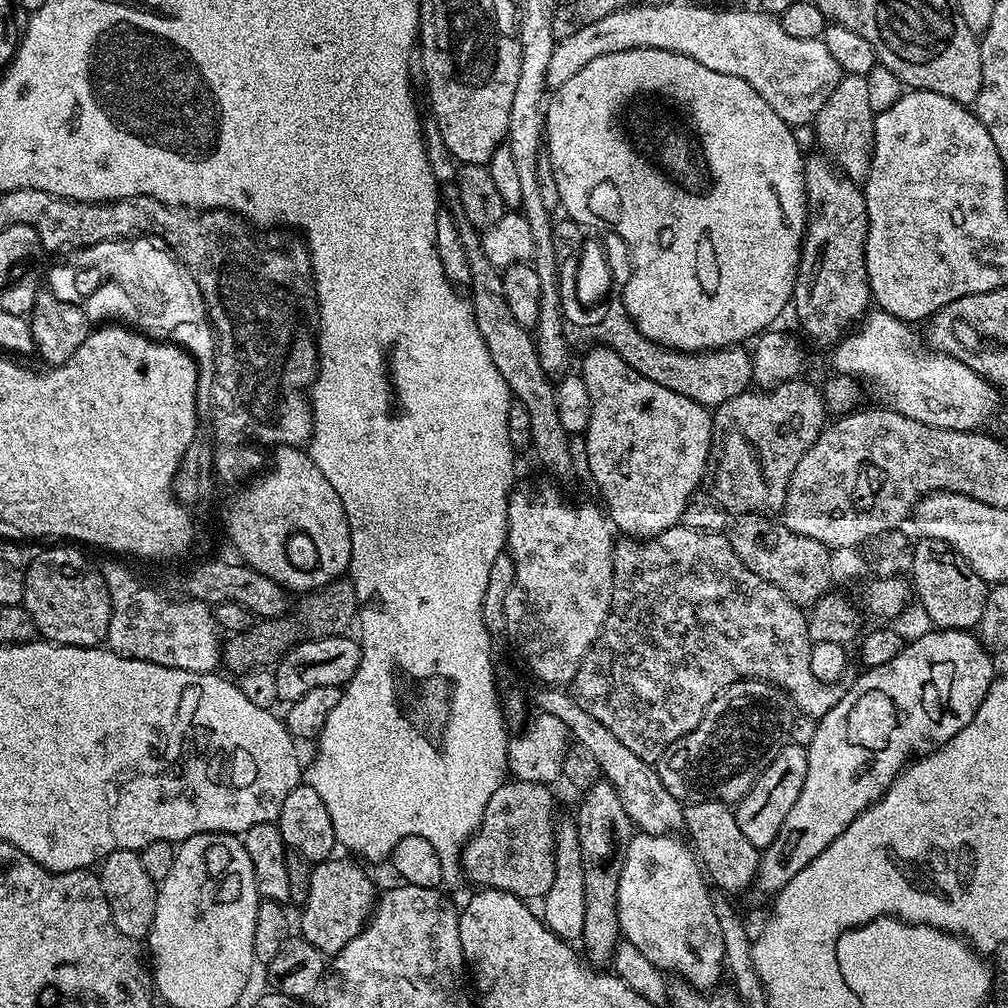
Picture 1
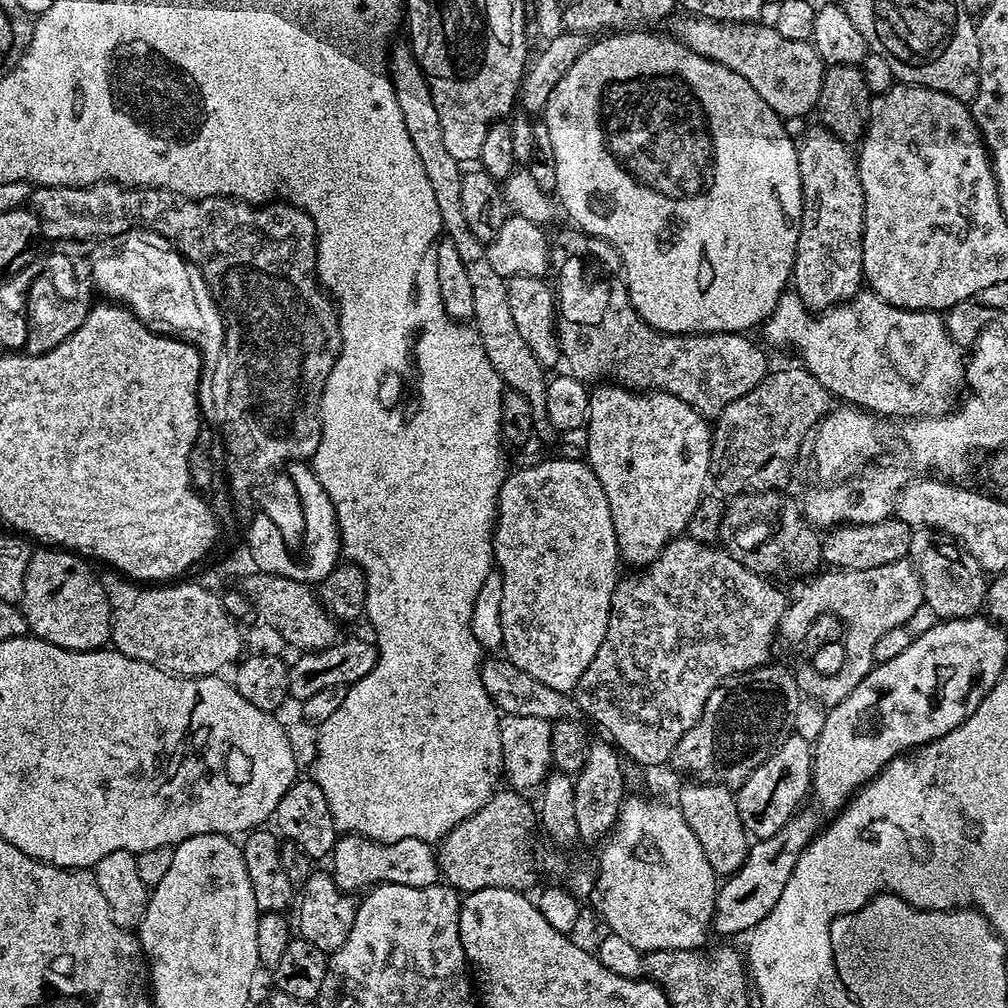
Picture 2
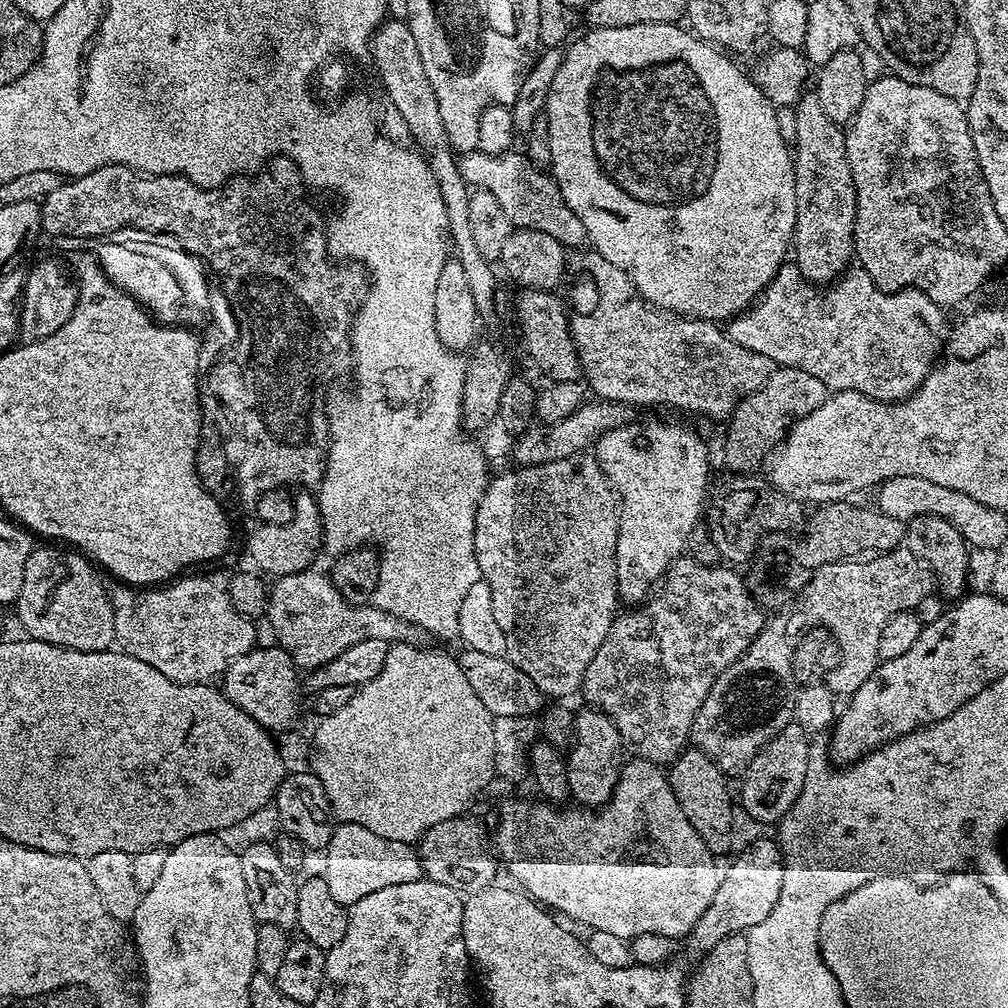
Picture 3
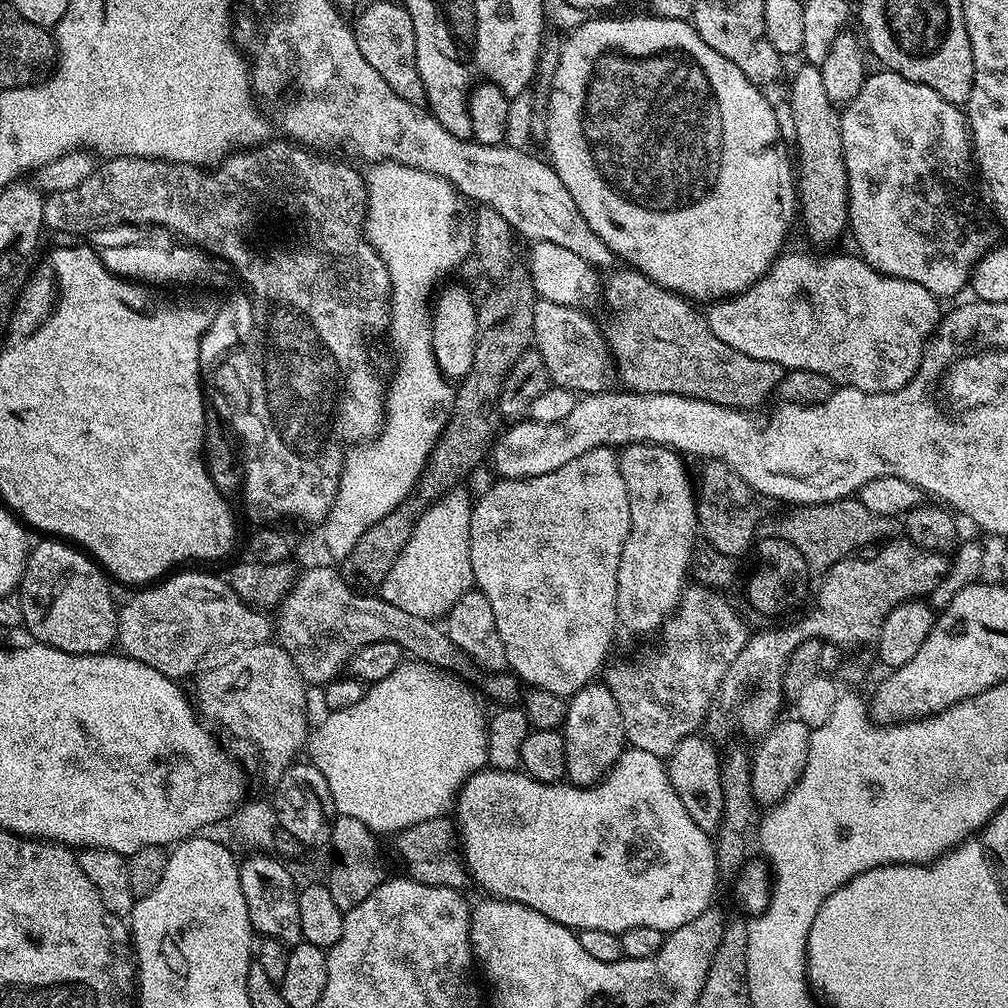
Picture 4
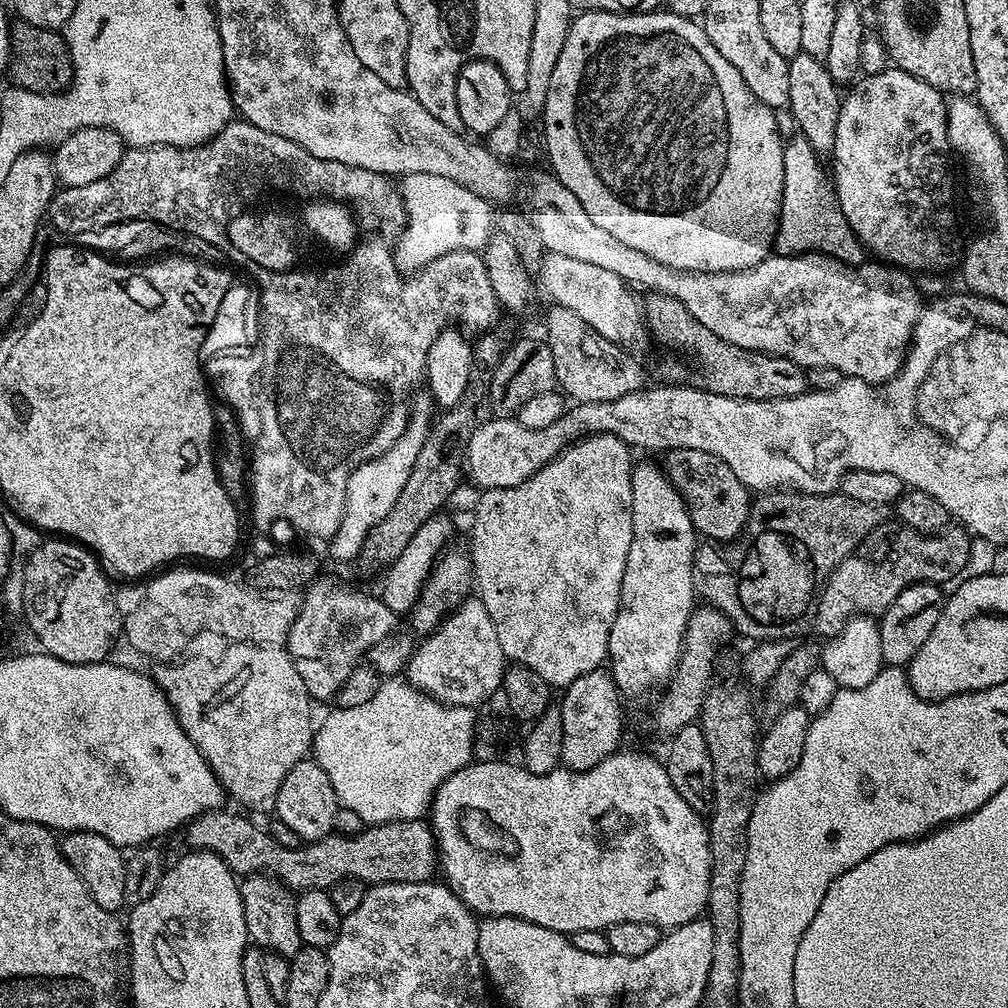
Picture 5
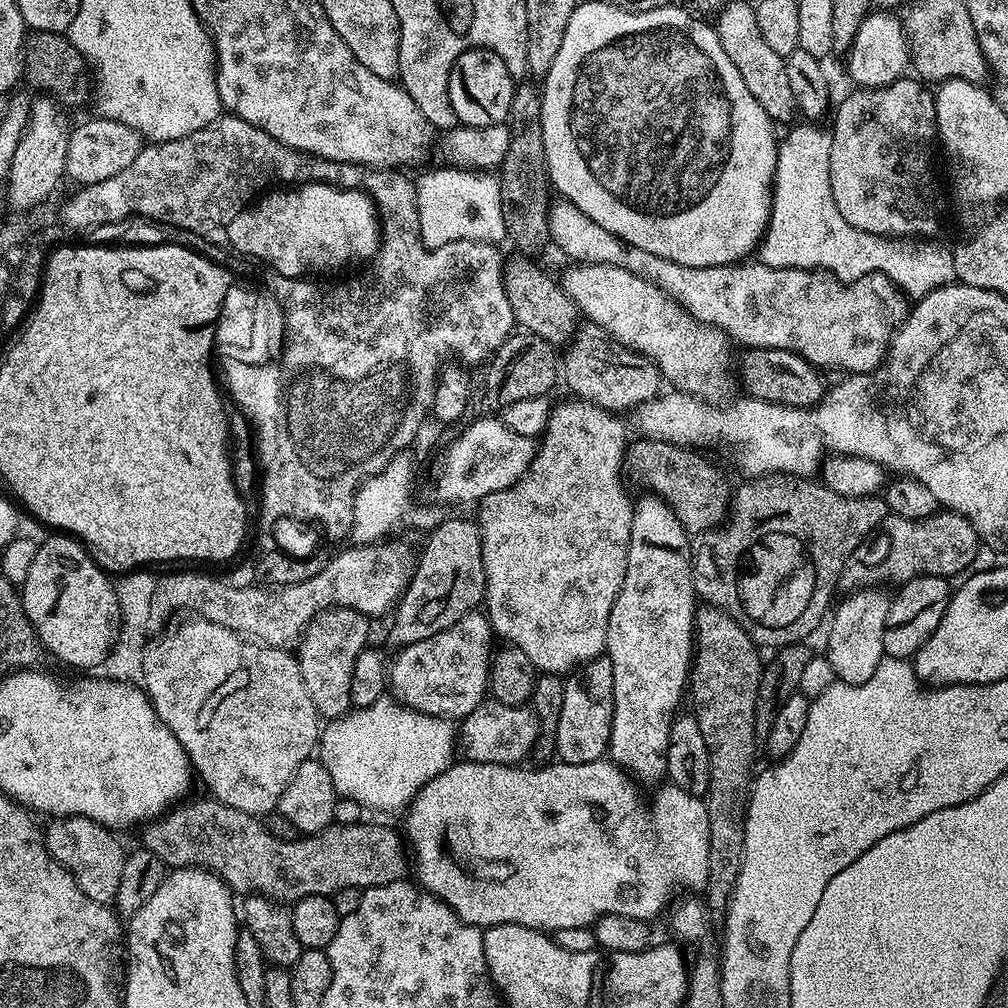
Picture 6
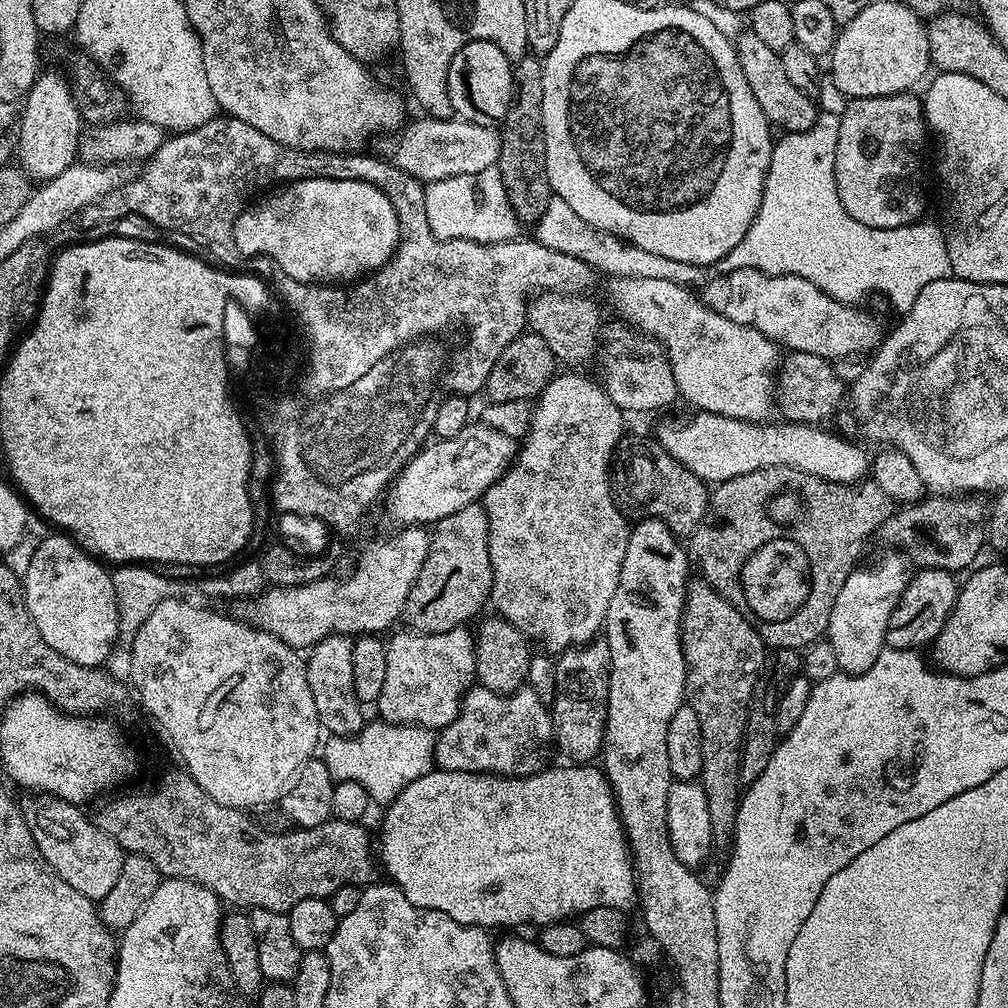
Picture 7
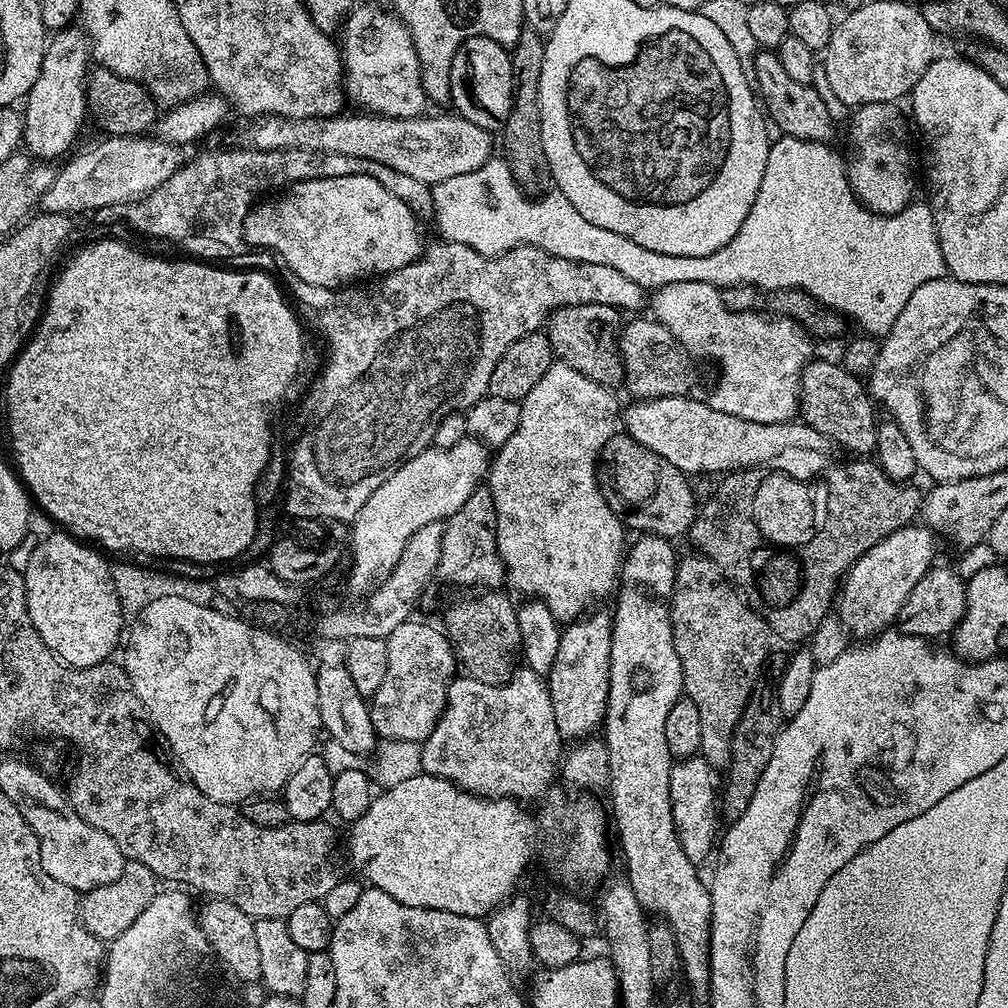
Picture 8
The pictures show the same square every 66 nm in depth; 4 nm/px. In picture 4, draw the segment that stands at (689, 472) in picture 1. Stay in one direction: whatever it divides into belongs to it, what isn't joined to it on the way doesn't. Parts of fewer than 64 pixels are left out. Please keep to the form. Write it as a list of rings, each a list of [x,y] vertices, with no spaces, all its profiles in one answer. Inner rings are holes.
[[[630,444],[619,453],[618,463],[622,482],[626,482],[626,494],[630,498],[630,534],[626,538],[626,546],[622,546],[622,562],[618,562],[618,590],[616,591],[616,618],[621,629],[633,632],[636,636],[648,636],[659,633],[668,617],[680,605],[680,595],[684,593],[686,581],[690,576],[690,565],[693,545],[698,540],[698,525],[696,522],[696,494],[694,480],[688,477],[688,468],[684,465],[685,457],[673,448],[664,448],[660,444]]]

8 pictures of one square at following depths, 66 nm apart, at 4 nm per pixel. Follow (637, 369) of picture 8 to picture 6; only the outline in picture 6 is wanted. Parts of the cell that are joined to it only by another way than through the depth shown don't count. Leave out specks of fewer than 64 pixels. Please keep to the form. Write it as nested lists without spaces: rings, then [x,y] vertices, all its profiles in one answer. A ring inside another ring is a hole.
[[[587,322],[579,325],[578,331],[573,335],[566,351],[562,356],[562,380],[568,383],[568,388],[575,397],[596,404],[613,414],[624,414],[624,411],[635,409],[638,404],[661,395],[662,377],[654,361],[648,360],[640,352],[632,352],[628,348],[617,347],[612,337],[605,334],[597,324]]]

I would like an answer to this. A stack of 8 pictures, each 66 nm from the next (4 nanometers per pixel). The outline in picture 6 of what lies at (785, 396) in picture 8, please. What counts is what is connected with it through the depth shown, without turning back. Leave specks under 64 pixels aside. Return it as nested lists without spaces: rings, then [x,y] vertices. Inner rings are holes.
[[[579,262],[568,267],[572,268],[564,272],[564,280],[562,279],[564,293],[573,300],[581,317],[587,323],[597,324],[619,347],[640,352],[648,360],[654,361],[661,377],[667,383],[669,380],[672,383],[669,385],[677,392],[685,392],[700,400],[707,400],[710,404],[720,404],[733,395],[731,392],[738,388],[734,364],[732,368],[734,341],[722,329],[715,328],[712,324],[698,322],[677,300],[670,298],[666,290],[638,278],[638,274],[630,274],[630,270],[609,264]]]

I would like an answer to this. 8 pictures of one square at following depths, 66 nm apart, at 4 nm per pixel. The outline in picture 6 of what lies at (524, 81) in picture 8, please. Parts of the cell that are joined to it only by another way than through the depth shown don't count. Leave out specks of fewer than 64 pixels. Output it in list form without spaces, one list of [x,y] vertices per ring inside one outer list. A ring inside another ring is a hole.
[[[521,83],[515,94],[512,96],[511,100],[511,110],[508,112],[508,125],[511,130],[510,136],[510,147],[506,152],[506,158],[503,159],[502,164],[498,169],[498,179],[500,182],[500,197],[502,198],[502,208],[503,208],[503,222],[505,235],[509,238],[509,241],[512,240],[515,246],[519,249],[519,253],[522,253],[526,256],[535,256],[534,254],[538,253],[545,245],[548,246],[550,242],[549,234],[549,222],[548,222],[548,209],[551,207],[551,199],[548,200],[548,192],[550,193],[550,181],[547,173],[547,164],[545,162],[545,143],[542,140],[542,124],[541,124],[541,100],[539,91],[533,89],[530,85]]]

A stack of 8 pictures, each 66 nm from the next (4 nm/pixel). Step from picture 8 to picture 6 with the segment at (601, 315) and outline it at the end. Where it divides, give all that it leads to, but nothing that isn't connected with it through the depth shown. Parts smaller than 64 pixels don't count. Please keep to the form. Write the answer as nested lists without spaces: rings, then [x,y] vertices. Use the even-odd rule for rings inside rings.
[[[516,256],[516,259],[509,259],[504,265],[504,289],[510,298],[510,310],[514,310],[516,324],[523,331],[532,332],[554,346],[567,345],[581,323],[580,311],[564,293],[563,287],[557,281],[555,284],[531,262],[531,259]]]

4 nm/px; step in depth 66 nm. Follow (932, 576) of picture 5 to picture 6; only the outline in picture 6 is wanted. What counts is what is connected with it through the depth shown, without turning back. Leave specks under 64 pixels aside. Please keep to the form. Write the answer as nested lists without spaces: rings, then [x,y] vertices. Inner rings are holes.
[[[937,510],[932,516],[921,520],[893,519],[892,524],[892,549],[886,558],[876,566],[868,566],[858,562],[850,562],[840,575],[839,585],[846,591],[858,590],[862,587],[878,586],[882,582],[892,582],[899,586],[906,581],[913,580],[916,576],[943,576],[950,578],[970,562],[974,562],[974,554],[982,547],[980,535],[965,516],[956,512]]]

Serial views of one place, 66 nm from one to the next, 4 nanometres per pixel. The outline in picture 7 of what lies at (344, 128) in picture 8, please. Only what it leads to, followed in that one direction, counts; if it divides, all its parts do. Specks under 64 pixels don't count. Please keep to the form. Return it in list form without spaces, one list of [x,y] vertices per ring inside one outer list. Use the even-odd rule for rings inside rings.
[[[419,118],[411,124],[405,123],[395,135],[383,137],[379,143],[379,155],[391,160],[406,174],[421,182],[431,182],[442,178],[454,178],[458,174],[479,174],[481,170],[497,167],[500,141],[500,128],[478,126],[469,120],[433,120]]]

